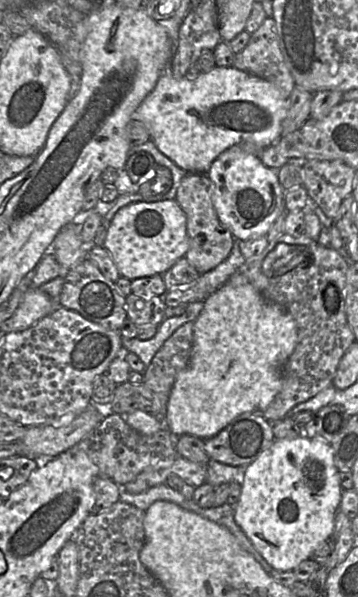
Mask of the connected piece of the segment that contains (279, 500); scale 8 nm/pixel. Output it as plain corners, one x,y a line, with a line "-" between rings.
321,436
313,438
298,437
294,439
274,439
273,443
263,451
253,462
244,466
242,490
239,501
235,506
234,519
238,526
243,530
252,544
262,555
262,557
270,564
273,569
280,571
292,571
302,561
312,557
314,551
324,542
330,540
335,528
335,518
340,510
340,501
342,495
342,487
340,484
339,470
334,464
334,452
331,443

